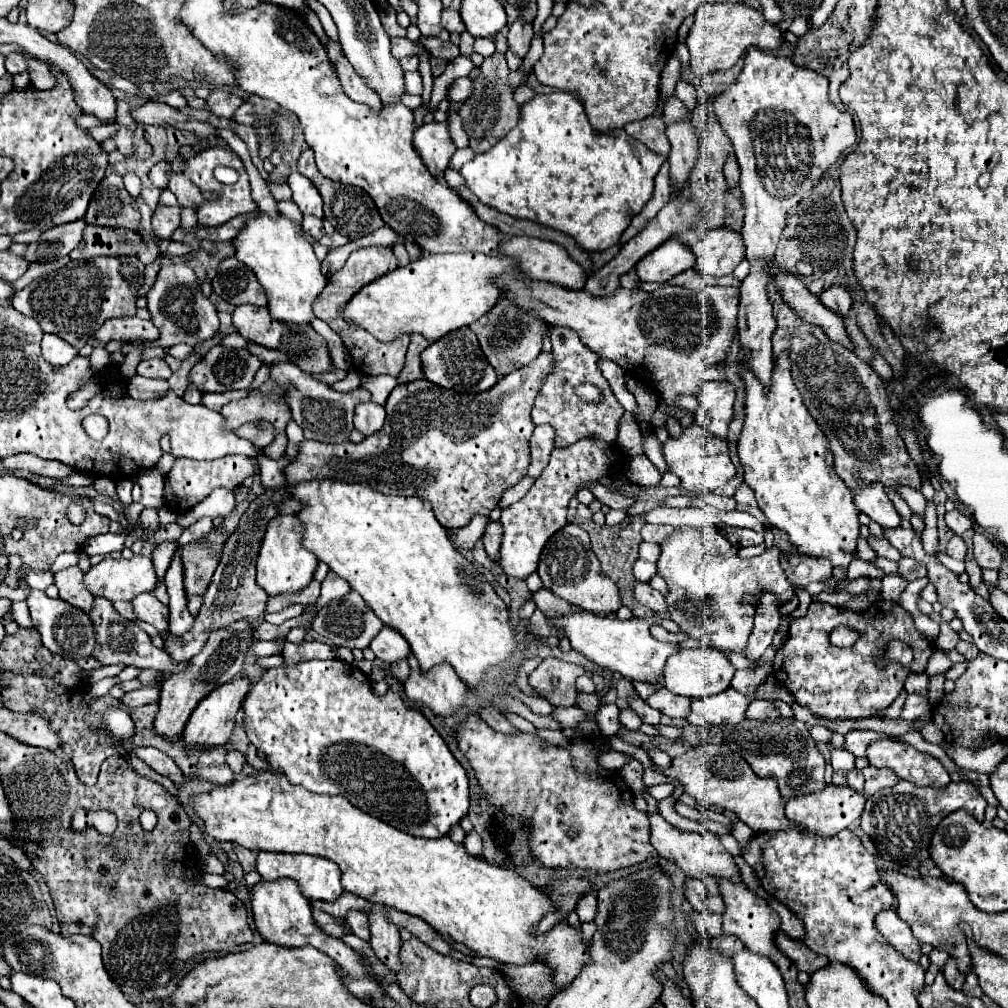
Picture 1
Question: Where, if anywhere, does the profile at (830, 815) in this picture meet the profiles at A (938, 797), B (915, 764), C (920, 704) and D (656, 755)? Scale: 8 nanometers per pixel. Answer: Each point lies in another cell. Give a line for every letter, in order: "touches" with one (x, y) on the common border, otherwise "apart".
A: touches (863, 809)
B: apart
C: apart
D: apart

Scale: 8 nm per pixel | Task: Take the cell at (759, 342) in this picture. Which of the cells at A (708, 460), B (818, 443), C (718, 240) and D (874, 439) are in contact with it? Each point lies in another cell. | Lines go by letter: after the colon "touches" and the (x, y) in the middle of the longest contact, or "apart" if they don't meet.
A: apart
B: touches (754, 372)
C: touches (743, 242)
D: touches (773, 316)

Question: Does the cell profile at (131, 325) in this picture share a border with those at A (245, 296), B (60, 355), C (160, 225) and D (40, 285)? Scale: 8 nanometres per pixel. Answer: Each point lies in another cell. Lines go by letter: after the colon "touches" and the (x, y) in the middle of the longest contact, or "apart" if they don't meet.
A: apart
B: apart
C: apart
D: touches (113, 318)

